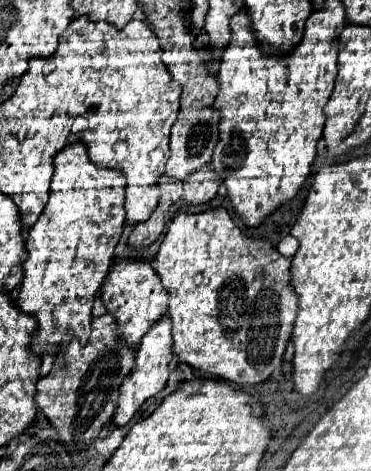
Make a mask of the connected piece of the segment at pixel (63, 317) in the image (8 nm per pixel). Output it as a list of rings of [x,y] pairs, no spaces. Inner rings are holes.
[[[82,143],[68,145],[60,151],[60,155],[54,157],[54,177],[50,185],[50,199],[34,223],[34,227],[28,231],[26,237],[26,251],[28,259],[22,265],[22,283],[18,291],[16,305],[20,311],[32,315],[36,319],[36,333],[32,337],[30,349],[34,349],[34,355],[58,355],[60,347],[64,343],[70,343],[72,339],[78,339],[82,343],[90,337],[90,311],[96,291],[100,289],[114,257],[114,249],[120,241],[122,229],[124,229],[124,191],[126,191],[126,177],[118,169],[104,169],[94,165],[88,155],[86,147]]]

